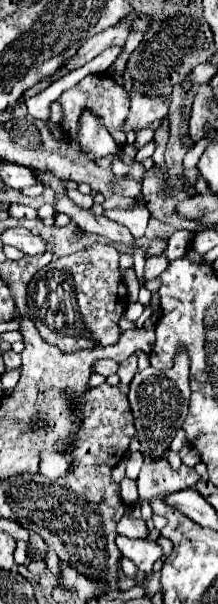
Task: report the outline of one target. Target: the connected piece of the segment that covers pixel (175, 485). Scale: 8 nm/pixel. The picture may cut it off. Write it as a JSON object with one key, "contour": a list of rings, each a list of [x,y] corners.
{"contour":[[[166,457],[160,459],[144,459],[140,477],[138,477],[138,493],[140,499],[156,499],[160,495],[168,495],[172,491],[182,491],[184,487],[194,487],[200,475],[196,469],[182,465],[180,469],[170,469]]]}

